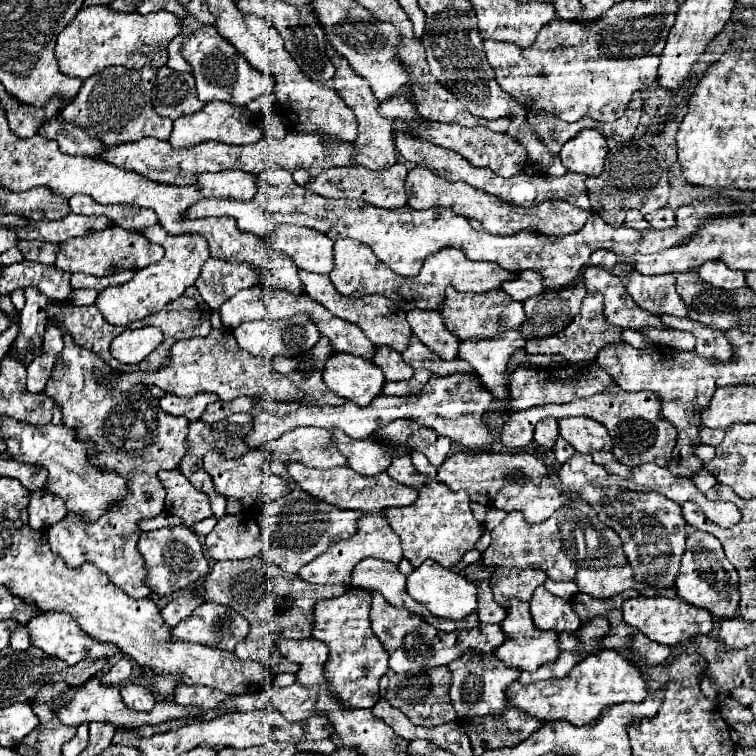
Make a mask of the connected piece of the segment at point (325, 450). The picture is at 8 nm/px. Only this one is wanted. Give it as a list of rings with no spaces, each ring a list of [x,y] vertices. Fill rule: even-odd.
[[[305,426],[283,434],[277,441],[265,445],[271,453],[269,463],[265,469],[269,473],[287,475],[287,463],[303,463],[305,467],[330,469],[337,466],[346,466],[345,457],[337,453],[329,431],[325,428]]]

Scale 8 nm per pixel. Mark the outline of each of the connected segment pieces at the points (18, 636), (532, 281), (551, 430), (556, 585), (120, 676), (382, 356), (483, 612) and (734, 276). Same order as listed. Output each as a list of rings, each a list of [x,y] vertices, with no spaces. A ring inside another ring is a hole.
[[[17,627],[13,629],[13,635],[11,635],[11,643],[9,643],[15,651],[27,651],[29,649],[29,633],[25,627]]]
[[[523,271],[521,277],[517,277],[517,281],[509,281],[501,289],[505,293],[509,293],[513,299],[525,301],[529,297],[539,295],[545,287],[543,287],[543,281],[541,281],[539,273],[535,273],[535,271]]]
[[[545,417],[543,421],[537,423],[537,427],[535,427],[535,441],[537,441],[539,445],[551,449],[551,447],[555,445],[557,437],[559,437],[557,419],[553,419],[553,417]]]
[[[547,579],[545,581],[545,587],[553,595],[557,595],[561,599],[567,599],[567,601],[577,593],[577,585],[573,585],[573,581],[553,581],[553,579]]]
[[[121,657],[121,659],[119,659],[119,661],[109,669],[109,673],[107,673],[107,675],[103,675],[101,683],[103,683],[105,687],[119,685],[119,683],[123,683],[125,679],[129,679],[131,669],[133,669],[133,665],[131,665],[129,657]]]
[[[377,347],[375,357],[371,361],[383,369],[387,381],[405,381],[413,377],[413,369],[405,365],[405,361],[401,359],[401,353],[389,347]]]
[[[485,589],[479,593],[477,615],[481,623],[501,623],[505,619],[505,609],[493,599],[493,593]]]
[[[707,261],[705,265],[701,265],[699,275],[701,275],[707,283],[711,283],[713,287],[719,287],[719,289],[733,291],[733,289],[747,287],[745,273],[743,273],[743,271],[733,271],[733,269],[729,269],[729,267],[727,267],[725,263],[721,263],[721,261]]]

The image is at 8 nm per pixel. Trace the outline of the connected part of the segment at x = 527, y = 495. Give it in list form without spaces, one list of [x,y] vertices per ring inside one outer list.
[[[517,477],[517,481],[509,481],[509,485],[501,489],[493,505],[507,513],[519,511],[529,525],[535,525],[543,523],[567,503],[569,495],[559,491],[551,477],[545,481],[545,485],[533,485],[531,481],[521,481],[521,477]]]

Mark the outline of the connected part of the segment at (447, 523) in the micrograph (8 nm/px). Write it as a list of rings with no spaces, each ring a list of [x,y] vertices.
[[[431,479],[425,485],[415,485],[419,489],[419,497],[411,507],[387,509],[387,523],[399,535],[403,557],[419,567],[425,559],[437,561],[441,567],[451,569],[457,561],[461,561],[463,553],[473,549],[475,541],[483,535],[483,525],[473,517],[469,509],[469,495],[465,491],[451,491],[447,485]]]

